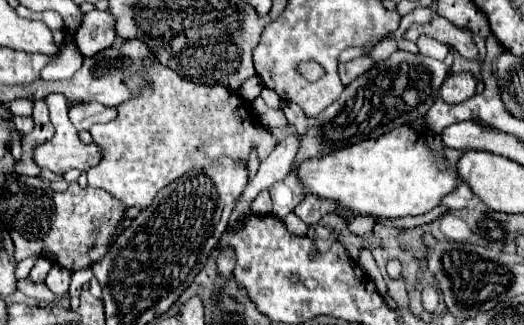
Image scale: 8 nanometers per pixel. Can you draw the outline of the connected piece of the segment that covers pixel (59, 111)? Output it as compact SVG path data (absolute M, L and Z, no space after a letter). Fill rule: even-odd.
M49 94L45 98L45 102L49 106L49 118L51 118L51 122L55 126L55 136L49 142L45 142L45 144L41 144L41 146L35 148L35 162L39 164L39 168L49 168L49 170L53 170L57 174L63 174L69 168L89 170L91 166L97 166L101 162L101 148L95 142L89 142L89 144L81 142L75 126L71 124L71 120L67 116L69 108L67 108L65 96L61 96L61 94Z

